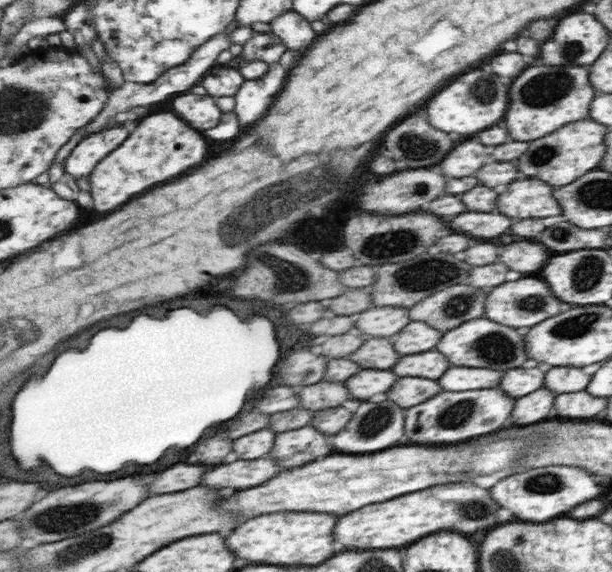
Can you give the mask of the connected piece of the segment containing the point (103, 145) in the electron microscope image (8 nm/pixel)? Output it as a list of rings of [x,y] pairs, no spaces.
[[[116,126],[116,129],[102,130],[84,137],[64,161],[64,171],[74,179],[88,177],[94,171],[96,163],[118,149],[128,139],[128,135],[130,131],[126,127]]]

